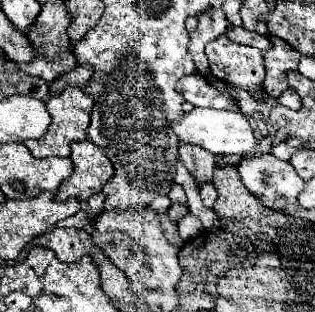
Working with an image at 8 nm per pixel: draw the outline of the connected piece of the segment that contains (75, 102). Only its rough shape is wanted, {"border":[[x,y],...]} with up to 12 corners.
{"border":[[80,87],[50,95],[52,123],[26,141],[34,157],[68,157],[86,139],[94,99]]}

